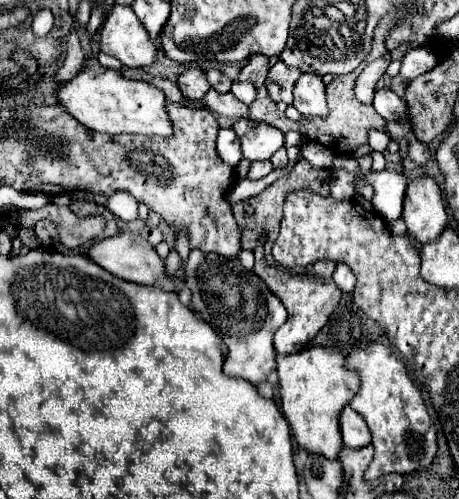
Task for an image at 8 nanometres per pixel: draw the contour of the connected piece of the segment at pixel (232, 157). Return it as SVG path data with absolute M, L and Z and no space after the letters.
M222 128L218 132L218 154L230 166L238 166L238 162L242 160L240 138L236 136L236 132L232 128L228 128L228 130Z

